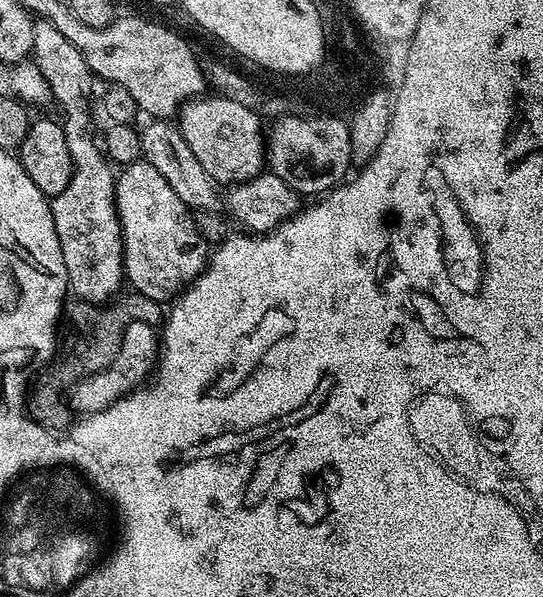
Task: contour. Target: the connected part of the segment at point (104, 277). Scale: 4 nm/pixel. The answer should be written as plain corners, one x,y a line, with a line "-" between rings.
37,18
32,24
30,55
36,68
46,77
51,98
54,103
56,99
61,113
64,114
62,126
66,133
66,145
70,148
73,170
70,185
66,185
66,189
62,189
62,193
58,193
51,200
54,229
58,233
58,245
62,249
62,261
66,265
68,286
71,294
76,294
77,300
104,305
121,294
122,288
120,286
125,286
126,276
124,273
124,242
116,208
117,172
101,151
97,140
96,143
92,140
92,115
88,112
88,98
92,95
94,76
86,65
86,57
82,57
82,53
78,53
78,49
74,49
74,45
62,35
61,30
57,29
50,21
42,18

